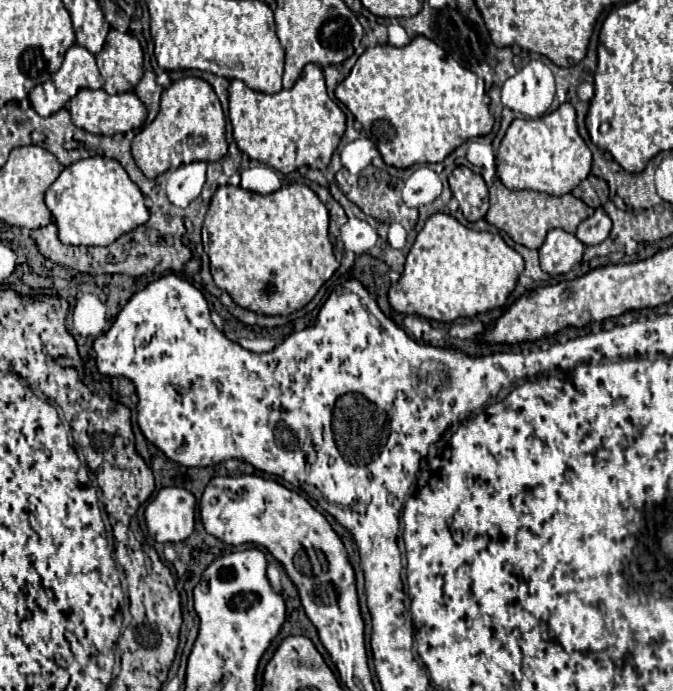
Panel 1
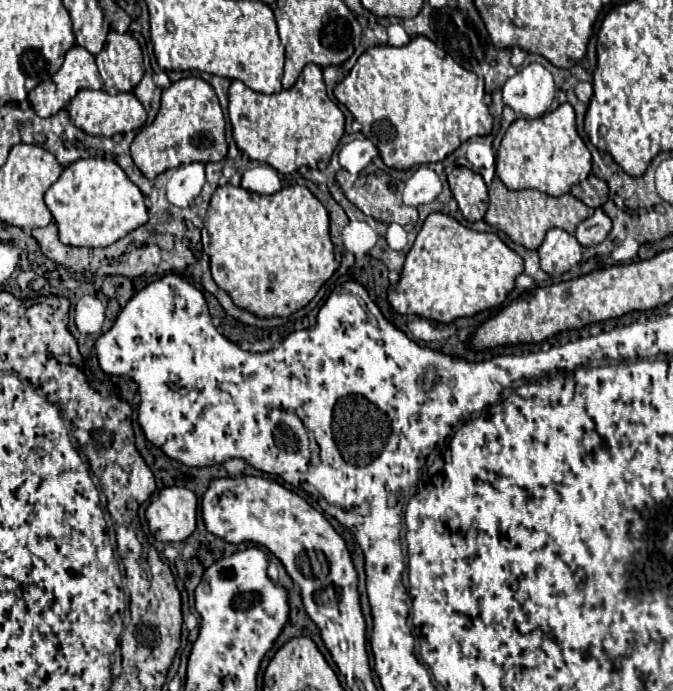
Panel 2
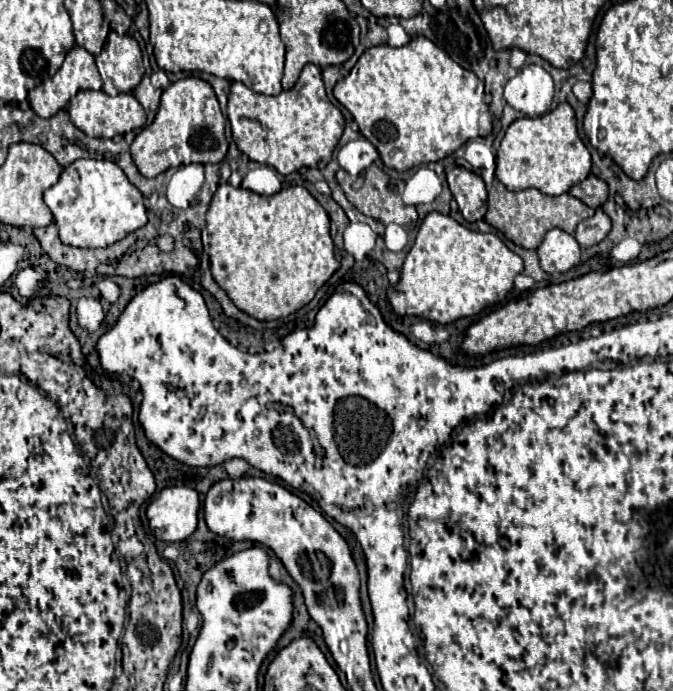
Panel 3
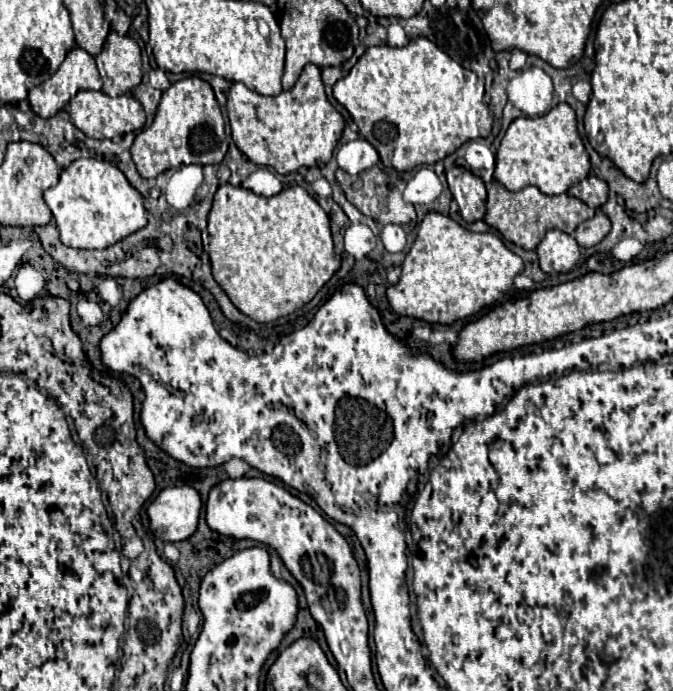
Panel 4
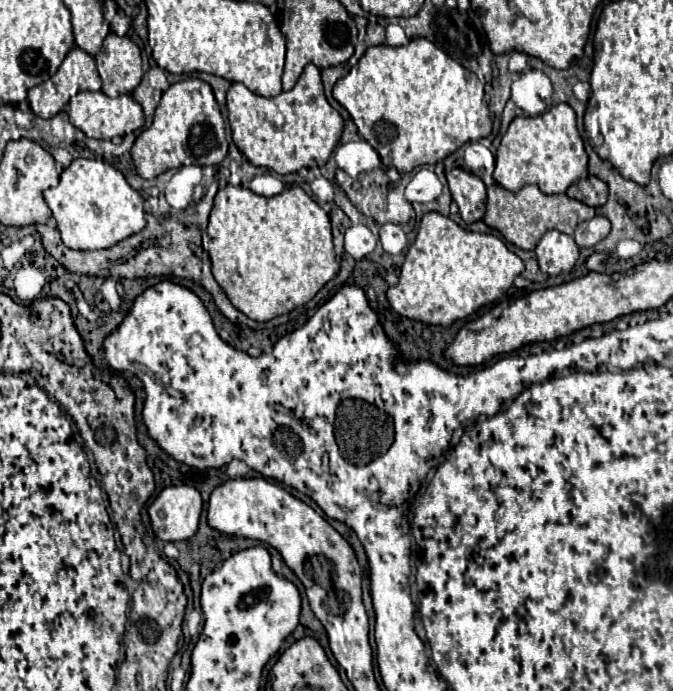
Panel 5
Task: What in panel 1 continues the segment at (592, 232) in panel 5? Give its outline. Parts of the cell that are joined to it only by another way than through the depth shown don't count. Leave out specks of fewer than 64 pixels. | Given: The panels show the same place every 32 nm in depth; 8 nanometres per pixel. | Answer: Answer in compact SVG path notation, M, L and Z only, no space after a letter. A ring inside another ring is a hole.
M596 208L596 212L592 216L588 216L576 230L576 238L584 244L584 246L594 246L600 244L608 238L612 228L612 220L608 218L608 214L602 208Z

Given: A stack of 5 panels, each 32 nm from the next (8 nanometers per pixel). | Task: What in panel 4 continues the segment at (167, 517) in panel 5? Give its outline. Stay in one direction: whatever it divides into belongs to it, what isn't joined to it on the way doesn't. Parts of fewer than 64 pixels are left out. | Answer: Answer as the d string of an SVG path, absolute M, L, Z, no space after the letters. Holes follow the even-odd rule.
M192 486L164 488L148 506L150 528L164 542L180 542L196 532L202 500Z

